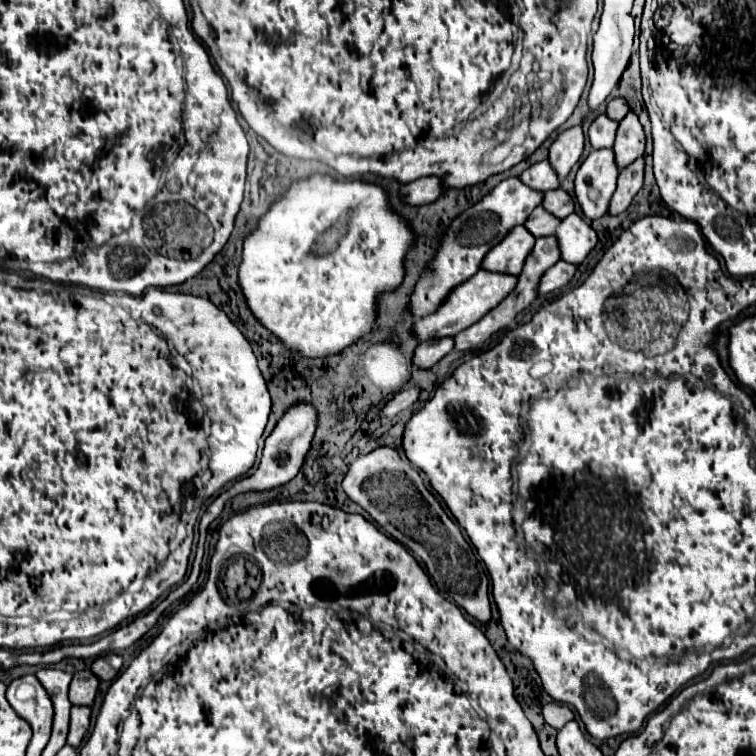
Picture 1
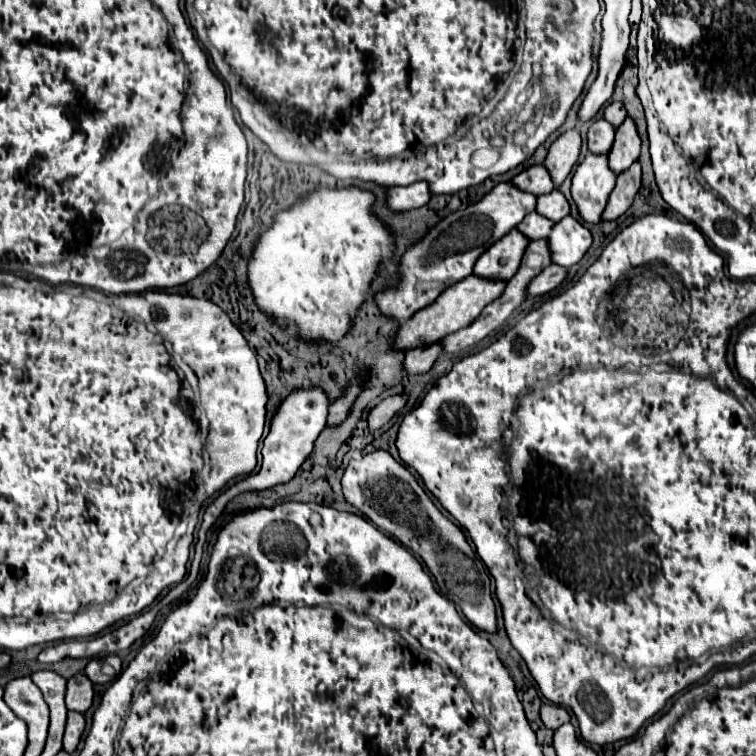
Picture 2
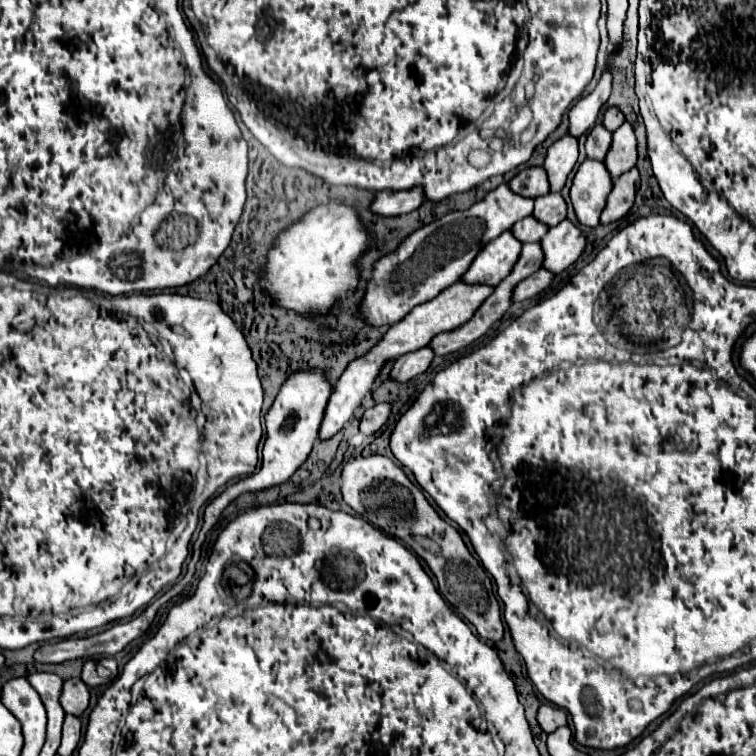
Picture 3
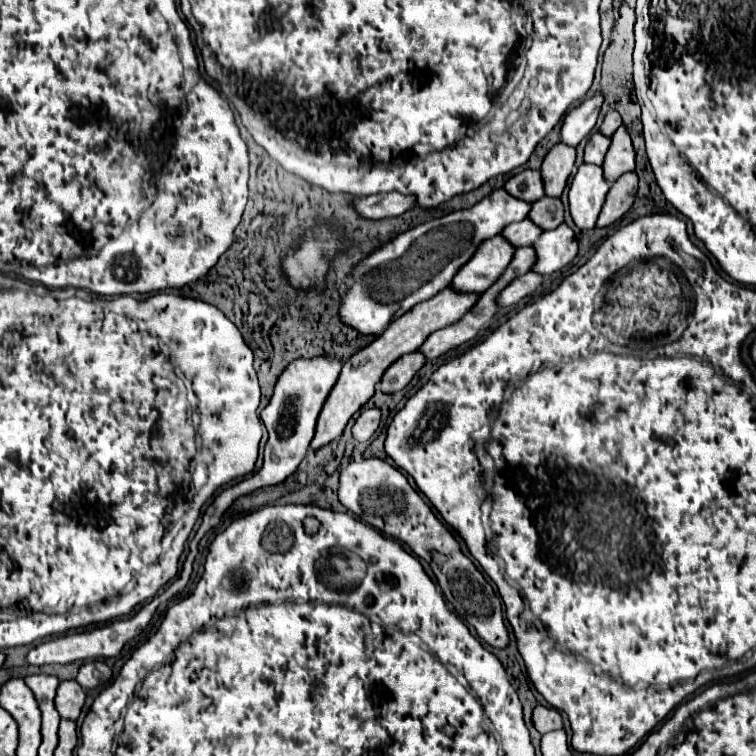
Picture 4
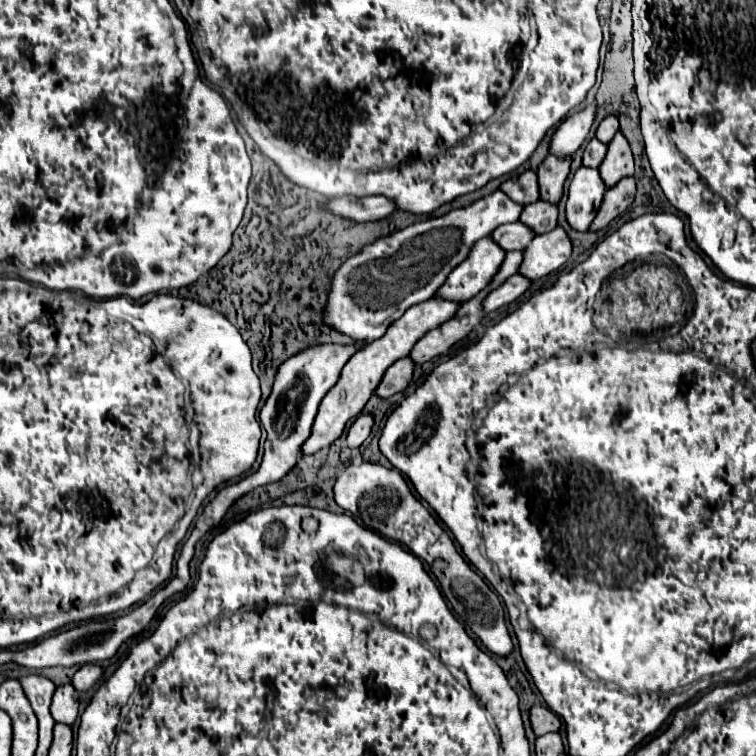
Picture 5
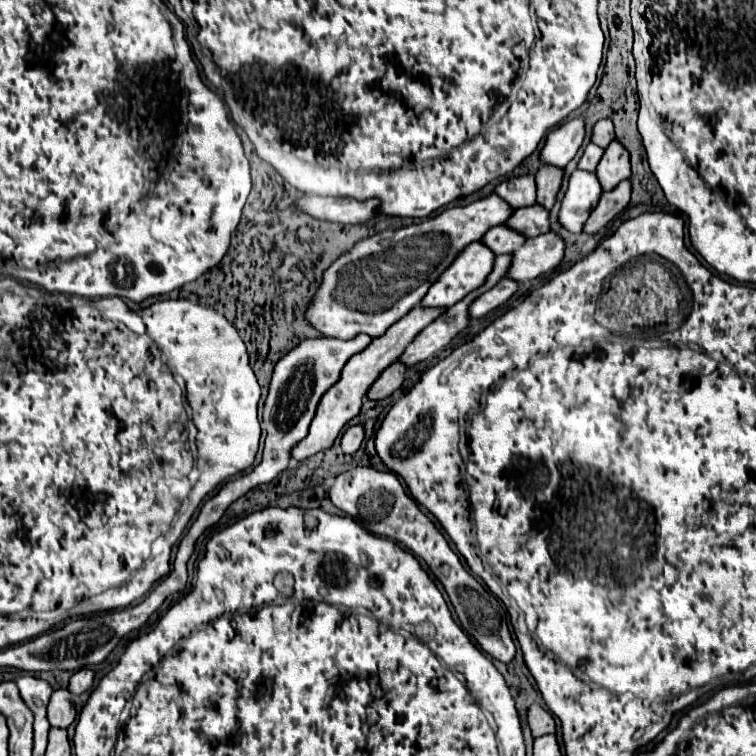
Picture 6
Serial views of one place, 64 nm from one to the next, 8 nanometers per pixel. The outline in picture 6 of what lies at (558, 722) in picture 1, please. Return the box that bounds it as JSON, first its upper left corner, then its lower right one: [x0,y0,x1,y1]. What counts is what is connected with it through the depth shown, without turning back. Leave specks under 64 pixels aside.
[528,704,556,736]

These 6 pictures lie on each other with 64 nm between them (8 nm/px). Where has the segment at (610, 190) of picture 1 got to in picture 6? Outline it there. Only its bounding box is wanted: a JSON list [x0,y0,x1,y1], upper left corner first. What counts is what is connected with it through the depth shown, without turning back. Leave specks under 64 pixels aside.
[558,170,602,232]

